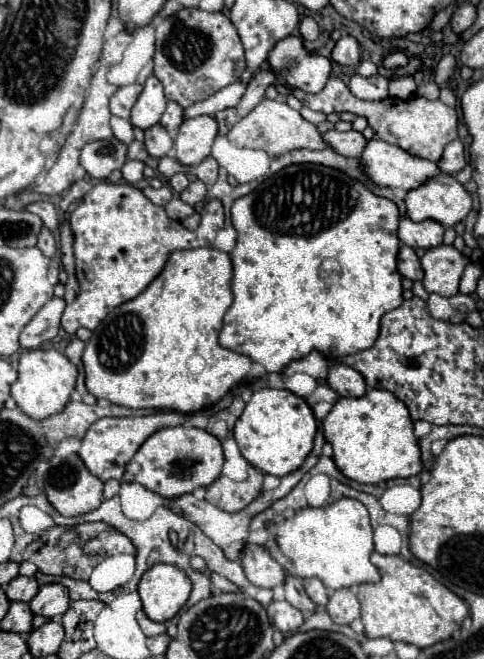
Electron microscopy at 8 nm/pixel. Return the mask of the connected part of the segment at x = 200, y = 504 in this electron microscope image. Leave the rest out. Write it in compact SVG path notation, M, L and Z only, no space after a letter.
M317 433L317 437L315 437L315 447L313 447L313 451L309 453L309 457L305 459L305 463L297 469L297 471L293 471L293 473L289 473L289 475L285 475L283 479L281 479L281 485L277 487L277 489L273 489L273 491L265 491L259 499L255 499L247 509L243 509L241 513L227 513L227 511L221 511L221 509L217 509L215 505L211 505L209 501L199 501L199 499L195 499L193 495L181 495L179 499L169 499L169 503L175 507L175 509L179 509L181 513L183 513L183 517L185 519L189 519L189 521L193 521L215 545L219 545L223 551L225 551L225 555L229 557L229 559L237 559L239 555L241 555L241 549L245 547L245 543L247 543L247 529L249 529L249 521L251 521L251 517L253 515L257 515L259 511L263 511L263 509L267 509L275 499L279 499L279 497L285 497L299 481L301 481L301 477L317 463L317 459L319 459L319 455L321 455L321 445L323 445L323 435L321 433Z

